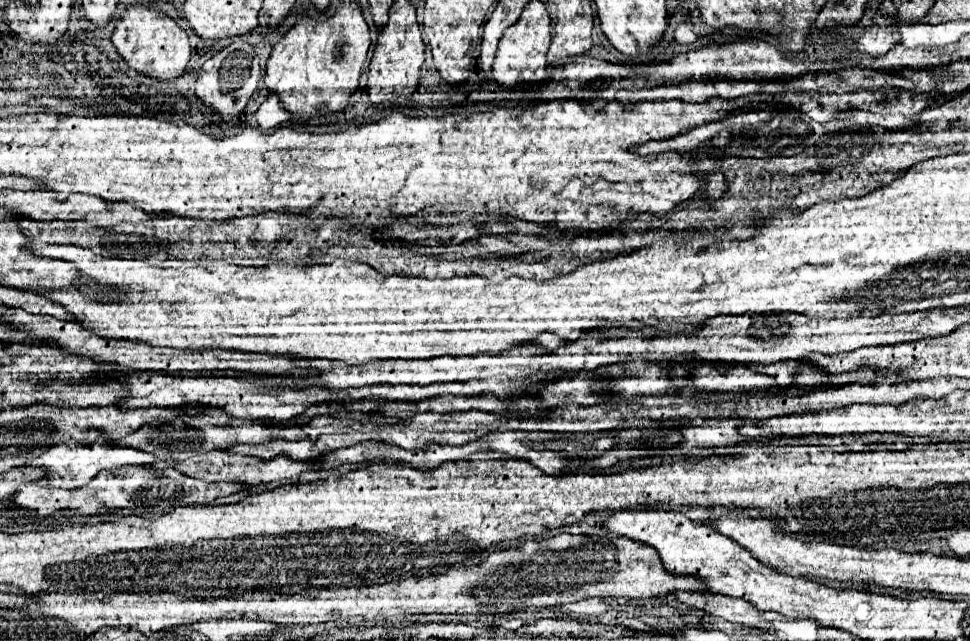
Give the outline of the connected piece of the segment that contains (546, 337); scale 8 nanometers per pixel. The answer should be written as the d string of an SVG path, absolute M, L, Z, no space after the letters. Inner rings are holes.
M542 333L542 335L534 341L534 345L546 347L546 349L556 349L556 347L558 347L558 345L562 345L562 343L566 343L566 341L558 339L554 333Z

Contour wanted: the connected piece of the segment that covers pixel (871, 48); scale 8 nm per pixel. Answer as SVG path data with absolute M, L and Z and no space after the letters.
M868 27L864 35L858 41L858 51L868 53L870 57L886 55L890 49L894 49L900 43L900 33L892 31L890 27L884 31L877 31L877 27Z

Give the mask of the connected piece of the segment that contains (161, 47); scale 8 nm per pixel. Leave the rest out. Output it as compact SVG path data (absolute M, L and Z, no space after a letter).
M128 5L124 17L116 21L116 31L110 39L128 67L138 71L140 75L148 75L160 81L172 81L184 75L184 71L188 69L190 43L186 31L180 29L174 19L160 15L152 7Z

